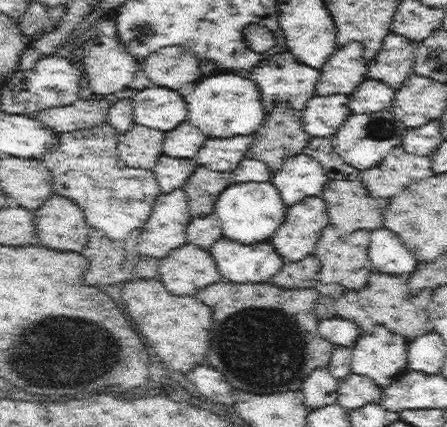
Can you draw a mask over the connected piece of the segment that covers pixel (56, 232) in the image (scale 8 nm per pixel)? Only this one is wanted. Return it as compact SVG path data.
M52 195L38 208L35 217L36 229L38 229L36 242L38 244L52 247L52 249L62 249L62 251L76 251L76 253L80 253L86 247L90 227L86 225L82 208L72 199Z

